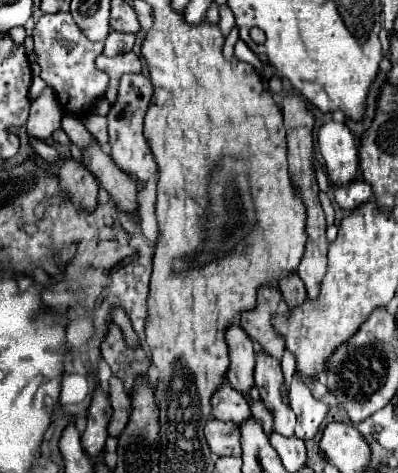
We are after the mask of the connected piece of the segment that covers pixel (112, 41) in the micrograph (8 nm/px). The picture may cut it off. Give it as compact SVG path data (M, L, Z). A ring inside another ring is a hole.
M110 31L110 35L106 37L106 43L104 43L104 55L118 55L118 53L126 53L126 51L132 51L134 47L134 41L136 41L136 35L132 33L118 33L118 31Z

